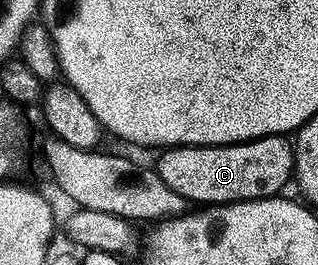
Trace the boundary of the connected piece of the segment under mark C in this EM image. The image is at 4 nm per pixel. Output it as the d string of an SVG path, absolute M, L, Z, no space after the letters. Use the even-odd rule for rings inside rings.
M272 134L266 138L257 138L253 142L236 142L234 146L171 146L160 151L161 159L155 163L155 169L163 184L175 191L179 197L193 204L224 204L226 202L250 202L256 198L271 198L282 193L285 185L293 178L293 144L288 137Z

